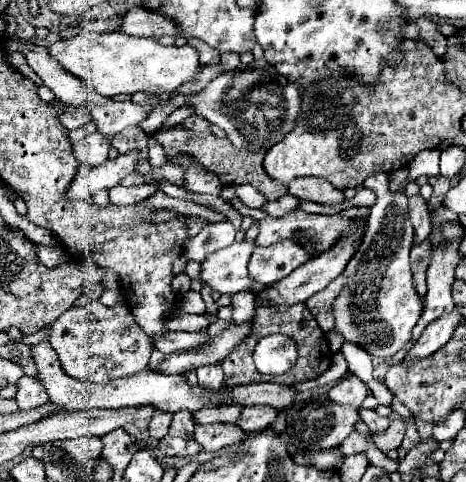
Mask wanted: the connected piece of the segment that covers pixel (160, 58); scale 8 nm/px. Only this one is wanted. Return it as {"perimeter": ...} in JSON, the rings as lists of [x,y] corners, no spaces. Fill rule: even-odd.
{"perimeter":[[[83,32],[69,40],[51,44],[49,54],[69,74],[83,80],[93,92],[109,98],[133,92],[173,94],[181,84],[201,70],[197,50],[191,46],[163,46],[153,38],[135,38],[119,32]]]}

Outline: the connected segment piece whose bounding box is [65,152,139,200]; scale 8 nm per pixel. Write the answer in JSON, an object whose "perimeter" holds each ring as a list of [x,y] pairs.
{"perimeter":[[[139,152],[123,154],[115,160],[107,160],[99,166],[81,164],[75,178],[71,180],[65,198],[67,200],[89,200],[99,190],[109,190],[119,184],[129,172],[135,172],[135,162],[139,160]]]}

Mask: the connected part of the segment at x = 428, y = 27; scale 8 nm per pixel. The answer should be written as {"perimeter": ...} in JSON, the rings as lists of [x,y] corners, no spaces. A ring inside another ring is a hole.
{"perimeter":[[[419,18],[415,22],[421,28],[421,40],[425,40],[435,50],[435,54],[443,56],[447,52],[447,38],[439,32],[439,26],[427,18]]]}

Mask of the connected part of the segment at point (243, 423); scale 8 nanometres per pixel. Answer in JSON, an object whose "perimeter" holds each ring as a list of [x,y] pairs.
{"perimeter":[[[249,406],[249,408],[243,408],[239,418],[237,418],[237,426],[251,434],[251,432],[263,432],[267,430],[277,418],[277,410],[271,408],[271,406]]]}

